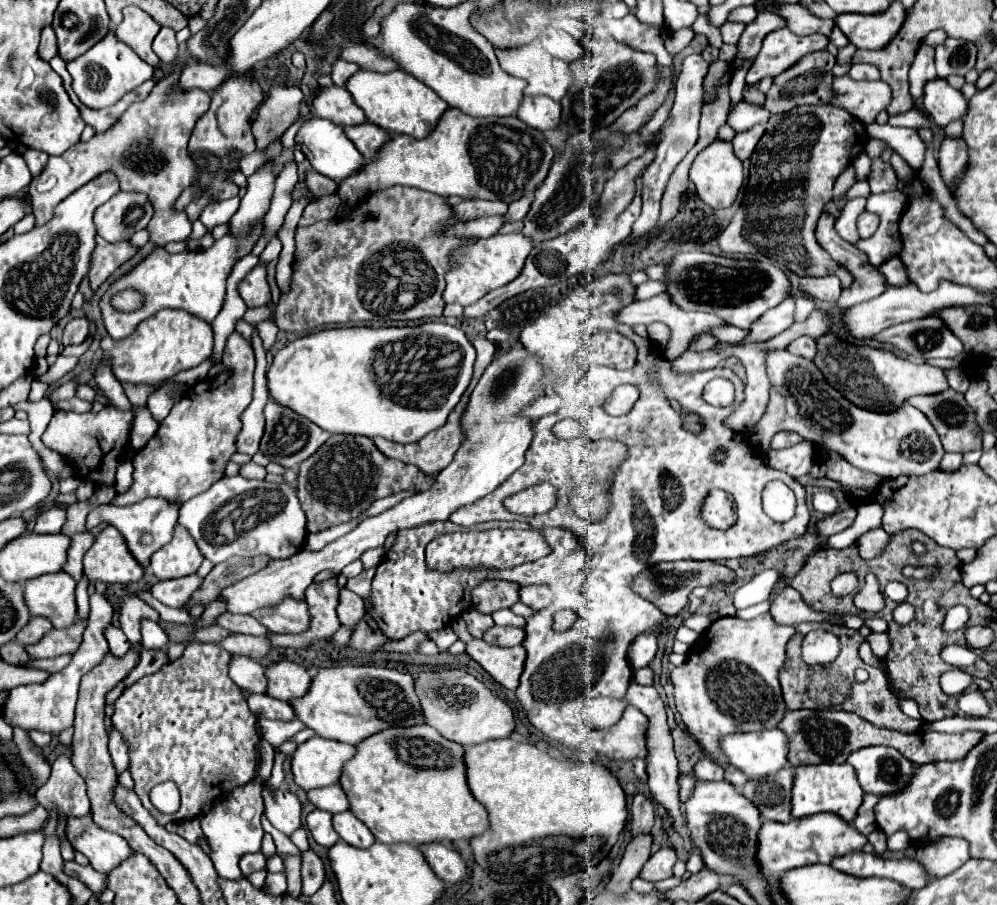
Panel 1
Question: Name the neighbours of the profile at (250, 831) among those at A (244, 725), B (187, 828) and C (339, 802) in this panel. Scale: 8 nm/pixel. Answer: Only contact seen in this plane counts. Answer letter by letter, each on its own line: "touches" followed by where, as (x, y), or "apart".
A: touches (224, 795)
B: touches (201, 827)
C: apart

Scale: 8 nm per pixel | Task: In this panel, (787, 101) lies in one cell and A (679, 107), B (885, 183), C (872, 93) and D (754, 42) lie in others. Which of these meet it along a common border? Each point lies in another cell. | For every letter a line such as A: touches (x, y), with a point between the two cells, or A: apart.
A: apart
B: apart
C: touches (834, 91)
D: apart

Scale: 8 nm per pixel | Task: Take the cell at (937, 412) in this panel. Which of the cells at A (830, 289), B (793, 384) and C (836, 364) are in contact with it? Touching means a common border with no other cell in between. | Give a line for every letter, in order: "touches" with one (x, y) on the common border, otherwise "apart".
A: apart
B: touches (930, 423)
C: touches (927, 394)

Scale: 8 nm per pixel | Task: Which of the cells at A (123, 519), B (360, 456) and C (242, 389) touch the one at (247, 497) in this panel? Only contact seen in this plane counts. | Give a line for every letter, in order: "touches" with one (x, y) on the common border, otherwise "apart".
A: touches (178, 514)
B: touches (301, 508)
C: touches (203, 491)

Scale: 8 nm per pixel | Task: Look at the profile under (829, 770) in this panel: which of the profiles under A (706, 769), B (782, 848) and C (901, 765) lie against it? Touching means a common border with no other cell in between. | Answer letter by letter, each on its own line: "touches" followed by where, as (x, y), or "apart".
A: apart
B: touches (823, 811)
C: touches (856, 776)

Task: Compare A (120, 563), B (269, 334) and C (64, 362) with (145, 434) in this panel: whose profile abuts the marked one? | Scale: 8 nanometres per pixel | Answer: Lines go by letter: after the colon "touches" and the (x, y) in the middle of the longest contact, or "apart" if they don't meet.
A: apart
B: apart
C: apart

